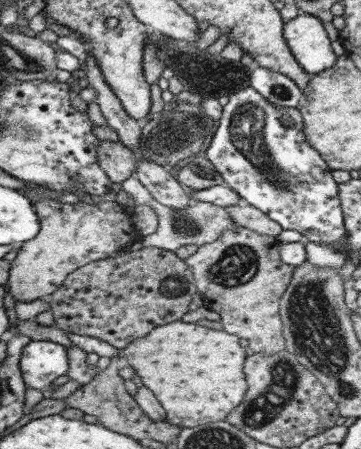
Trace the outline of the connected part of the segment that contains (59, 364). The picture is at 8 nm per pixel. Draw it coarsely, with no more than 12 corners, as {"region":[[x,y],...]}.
{"region":[[29,340],[18,359],[24,386],[43,391],[65,375],[66,348]]}

